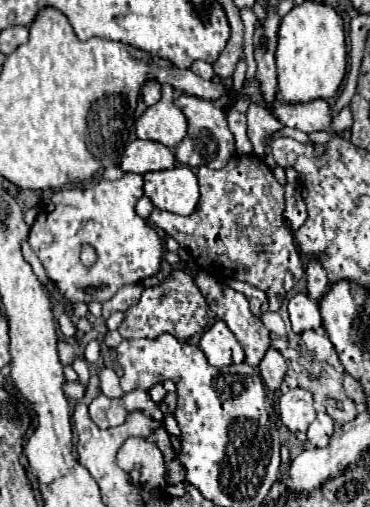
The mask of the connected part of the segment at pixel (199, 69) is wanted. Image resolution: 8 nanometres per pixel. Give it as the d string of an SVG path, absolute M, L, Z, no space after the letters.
M202 60L194 62L194 64L190 66L190 70L192 70L194 74L202 76L204 80L212 80L212 78L214 78L214 70L212 70L212 64L208 64L208 62L202 62Z

